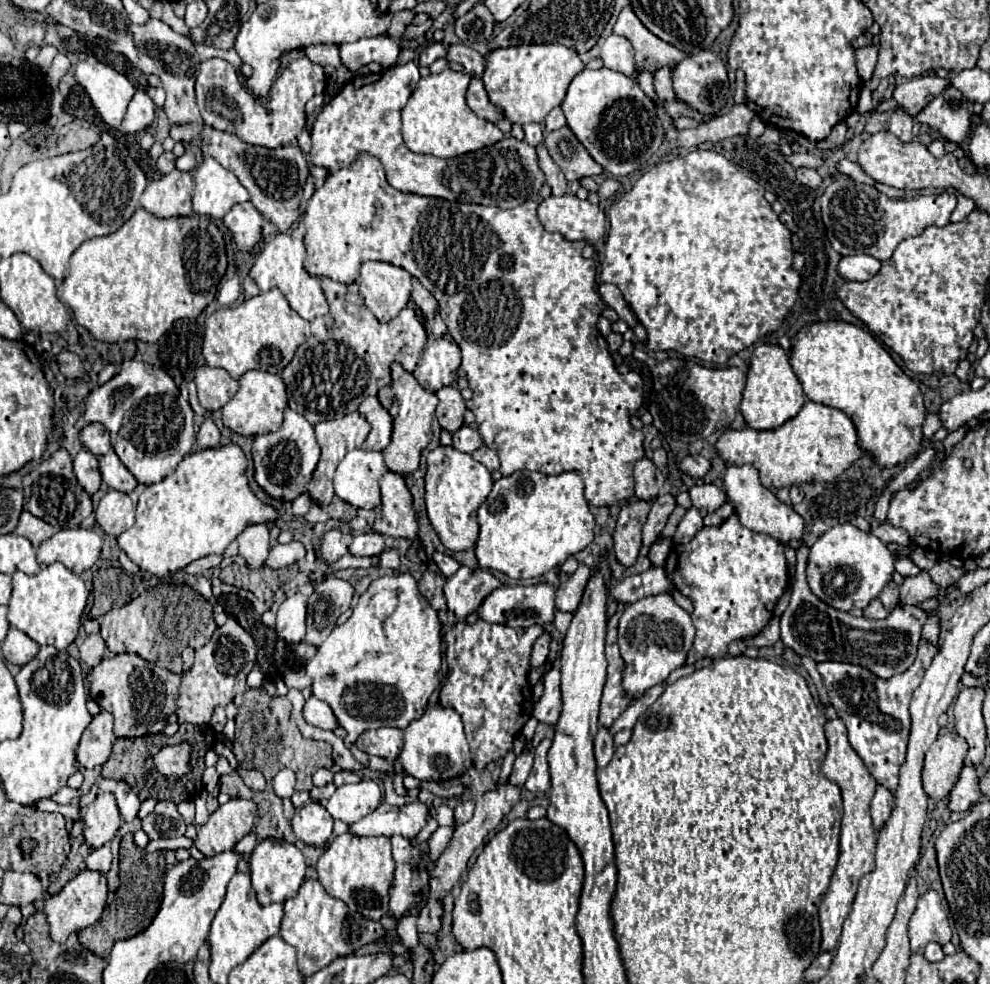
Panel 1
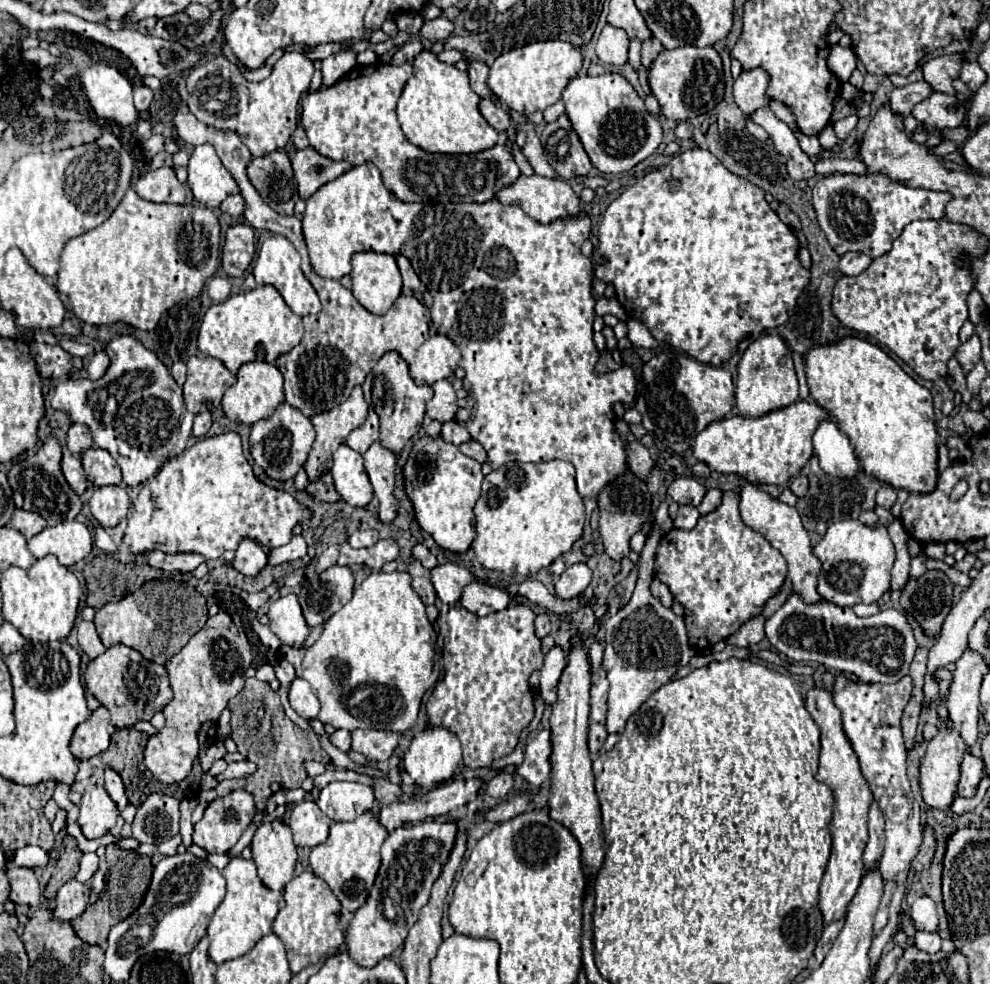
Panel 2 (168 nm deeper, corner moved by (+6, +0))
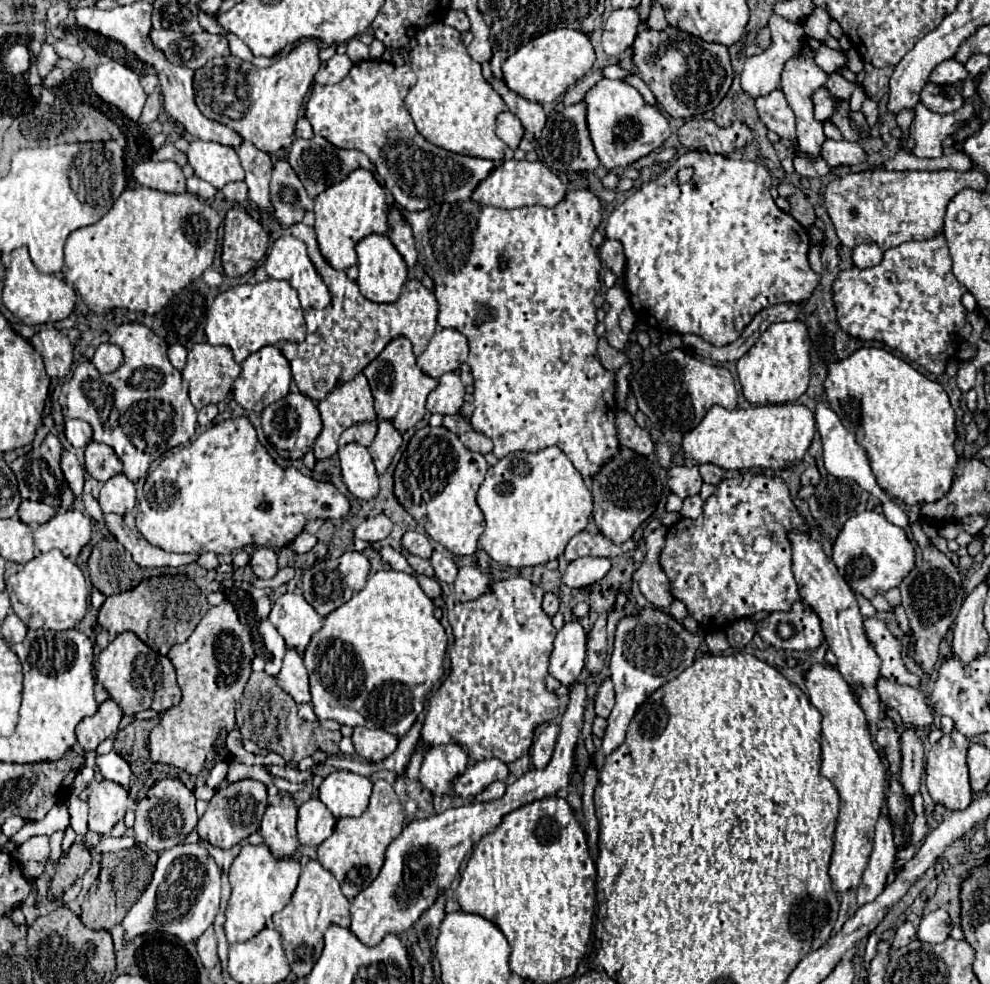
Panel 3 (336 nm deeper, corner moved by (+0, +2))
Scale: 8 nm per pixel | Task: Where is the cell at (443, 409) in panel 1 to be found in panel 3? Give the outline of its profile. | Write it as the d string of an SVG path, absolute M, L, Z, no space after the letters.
M445 373L439 379L437 389L433 389L427 397L427 411L441 415L455 415L463 405L465 387L459 379L459 373Z

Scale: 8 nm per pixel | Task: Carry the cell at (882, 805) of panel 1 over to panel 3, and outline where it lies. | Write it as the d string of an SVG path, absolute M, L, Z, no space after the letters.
M885 815L879 817L875 825L875 839L873 839L873 853L869 857L869 863L863 871L861 885L857 887L857 903L865 905L873 901L885 887L887 875L893 867L893 859L897 855L895 843L893 843L893 829Z

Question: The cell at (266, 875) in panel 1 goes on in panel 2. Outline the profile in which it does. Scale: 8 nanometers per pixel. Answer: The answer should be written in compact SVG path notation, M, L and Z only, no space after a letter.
M279 819L263 823L255 831L251 851L259 877L267 887L283 889L293 879L297 847L287 823Z

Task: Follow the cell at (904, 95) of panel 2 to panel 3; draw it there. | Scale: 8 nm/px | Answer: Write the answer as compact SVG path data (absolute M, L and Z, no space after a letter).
M947 59L933 69L933 73L929 75L929 83L933 83L933 85L957 85L957 83L965 81L967 77L969 77L969 73L961 63Z

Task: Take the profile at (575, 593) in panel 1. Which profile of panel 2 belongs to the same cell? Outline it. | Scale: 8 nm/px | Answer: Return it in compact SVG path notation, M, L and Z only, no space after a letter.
M575 563L561 573L559 581L555 583L555 591L561 599L573 599L587 589L587 585L591 583L591 577L593 577L593 571L587 567L587 563Z

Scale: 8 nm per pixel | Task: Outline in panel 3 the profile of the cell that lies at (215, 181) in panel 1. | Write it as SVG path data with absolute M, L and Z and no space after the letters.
M191 141L187 151L189 163L195 169L195 175L215 189L223 189L227 183L243 181L243 167L239 163L237 153L231 147L221 143L207 143L207 141Z

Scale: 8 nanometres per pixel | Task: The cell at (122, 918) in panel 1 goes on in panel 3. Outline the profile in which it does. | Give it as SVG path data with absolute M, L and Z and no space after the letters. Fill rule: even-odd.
M131 847L123 851L102 854L101 873L95 887L89 891L89 897L83 901L81 921L89 929L105 929L111 931L122 922L133 903L147 889L153 875L153 863L141 847ZM105 869L105 871L103 871Z

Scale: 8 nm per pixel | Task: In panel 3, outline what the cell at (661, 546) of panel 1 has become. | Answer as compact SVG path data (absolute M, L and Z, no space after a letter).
M653 607L627 615L617 623L613 653L609 661L611 681L615 685L615 707L607 719L609 725L603 735L603 745L595 755L597 767L601 767L605 755L609 755L613 749L617 749L623 743L629 721L633 719L639 705L659 687L663 687L665 683L675 679L681 671L691 667L703 643L705 643L705 635L691 633L675 617Z

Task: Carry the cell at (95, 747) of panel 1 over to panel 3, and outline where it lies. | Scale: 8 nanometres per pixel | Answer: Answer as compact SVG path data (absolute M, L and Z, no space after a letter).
M107 699L99 705L99 711L91 717L85 717L77 725L77 741L83 751L95 751L99 743L117 733L119 721L123 719L121 709L115 701Z

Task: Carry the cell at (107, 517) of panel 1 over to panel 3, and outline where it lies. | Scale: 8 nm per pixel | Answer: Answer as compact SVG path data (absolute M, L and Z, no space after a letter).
M123 475L111 477L103 487L99 495L99 505L103 513L115 513L115 515L125 515L133 511L137 499L135 499L135 487L133 483Z

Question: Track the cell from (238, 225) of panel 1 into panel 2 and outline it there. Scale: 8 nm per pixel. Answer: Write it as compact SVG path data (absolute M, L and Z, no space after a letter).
M229 195L221 205L219 209L223 213L229 213L231 217L239 217L243 213L243 197L241 195Z

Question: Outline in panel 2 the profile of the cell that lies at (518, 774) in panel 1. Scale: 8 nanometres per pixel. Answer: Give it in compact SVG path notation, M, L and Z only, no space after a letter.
M497 773L489 783L487 783L487 795L495 797L495 799L503 799L513 787L513 777L507 773Z

